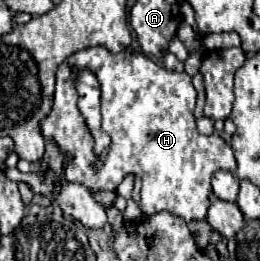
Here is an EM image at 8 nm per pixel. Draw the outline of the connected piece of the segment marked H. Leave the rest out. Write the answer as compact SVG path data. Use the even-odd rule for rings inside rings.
M93 46L85 48L67 62L63 62L57 68L57 86L55 86L55 96L53 96L53 106L47 118L39 122L41 134L45 140L53 140L61 154L65 156L65 166L63 174L65 180L69 182L79 182L87 186L89 190L115 190L127 174L141 176L143 180L143 190L141 190L141 202L139 208L145 216L151 216L155 212L169 212L175 216L185 218L185 222L191 220L203 220L207 210L209 210L209 194L211 194L211 176L217 170L229 170L233 172L237 168L235 156L231 146L217 134L213 136L203 136L197 134L195 118L193 118L193 108L195 108L195 88L191 84L191 76L185 72L169 72L163 66L155 64L151 58L145 54L131 54L131 52L119 52L113 54L103 46ZM75 68L89 68L97 74L99 84L101 84L101 110L103 110L103 130L111 136L111 150L107 154L107 160L101 170L95 170L91 164L95 160L93 154L93 138L85 126L83 116L77 110L77 92L73 86L73 70Z

